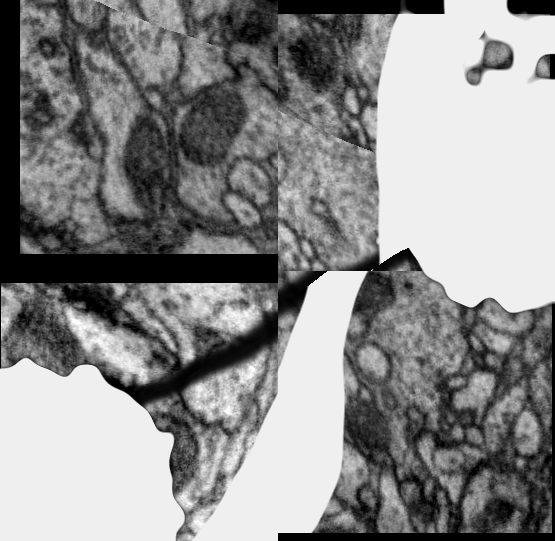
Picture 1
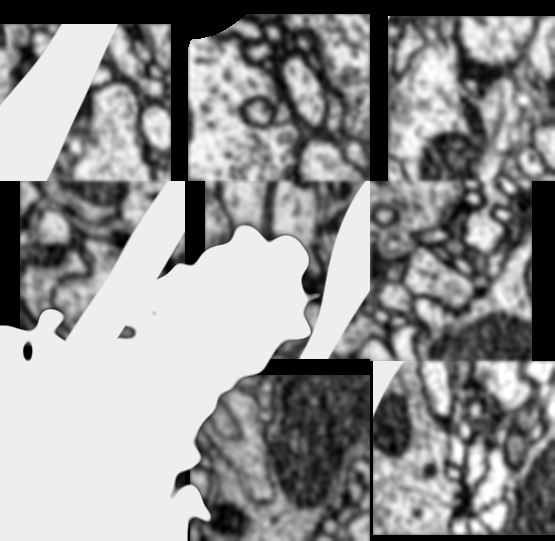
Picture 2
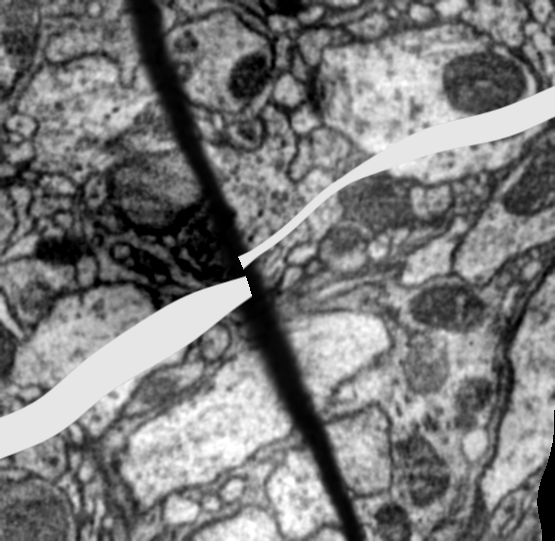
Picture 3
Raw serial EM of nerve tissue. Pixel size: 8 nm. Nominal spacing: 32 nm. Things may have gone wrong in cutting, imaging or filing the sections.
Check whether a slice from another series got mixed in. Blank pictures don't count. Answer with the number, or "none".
3

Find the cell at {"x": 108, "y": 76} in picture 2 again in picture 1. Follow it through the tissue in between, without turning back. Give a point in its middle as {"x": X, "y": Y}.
{"x": 246, "y": 212}

